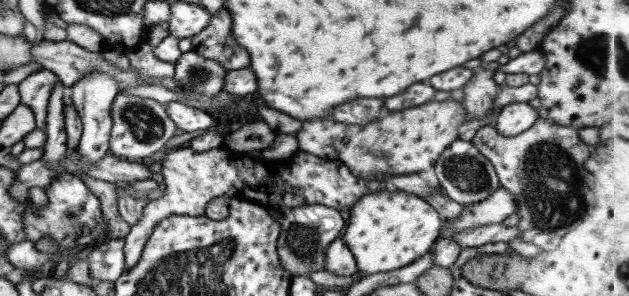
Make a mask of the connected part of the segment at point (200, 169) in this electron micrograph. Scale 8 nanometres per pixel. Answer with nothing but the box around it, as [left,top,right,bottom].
[121,146,387,269]

